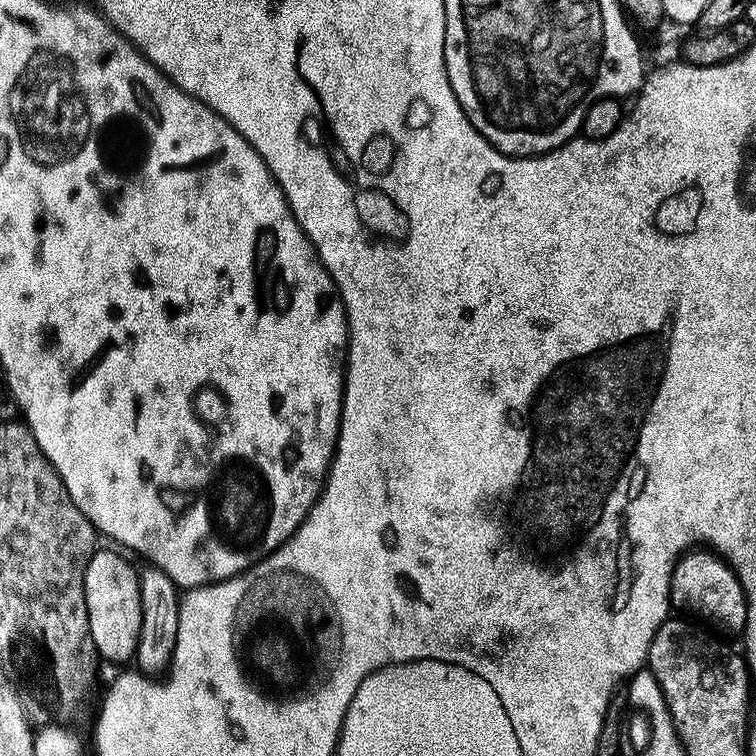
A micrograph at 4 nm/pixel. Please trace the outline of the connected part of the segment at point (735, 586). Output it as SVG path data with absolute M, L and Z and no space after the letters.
M693 550L680 557L680 563L672 575L672 608L676 610L681 608L682 611L689 612L689 614L684 613L689 617L701 616L702 619L736 634L743 633L748 621L748 599L742 582L736 577L735 570L712 550Z

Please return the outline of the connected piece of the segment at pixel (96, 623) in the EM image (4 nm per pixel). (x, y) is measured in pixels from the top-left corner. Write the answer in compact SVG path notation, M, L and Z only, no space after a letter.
M97 551L86 570L84 589L90 610L90 634L94 634L94 646L101 657L107 652L128 652L135 657L142 630L140 577L131 562L116 552Z

